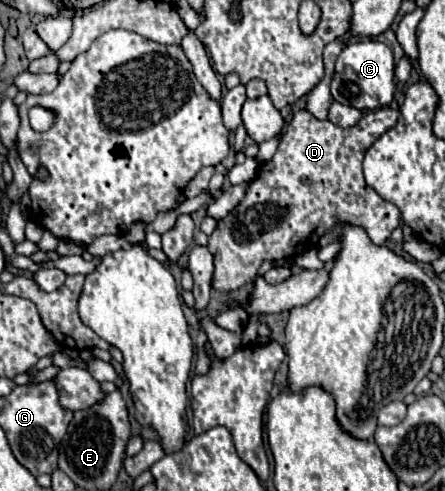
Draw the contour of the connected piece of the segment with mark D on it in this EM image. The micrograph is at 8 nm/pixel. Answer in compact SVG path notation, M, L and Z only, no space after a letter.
M380 108L366 112L364 118L352 128L338 128L330 120L318 120L306 110L294 110L292 120L286 124L282 142L270 162L258 166L256 178L248 184L244 200L218 222L216 230L210 234L208 250L214 256L214 280L212 288L218 292L232 292L258 278L258 268L264 260L296 258L302 252L318 244L318 230L322 222L322 232L334 228L336 224L360 226L366 230L370 240L378 246L386 244L392 230L400 226L400 212L394 204L382 200L364 180L362 160L366 150L398 122L400 112L392 108Z

